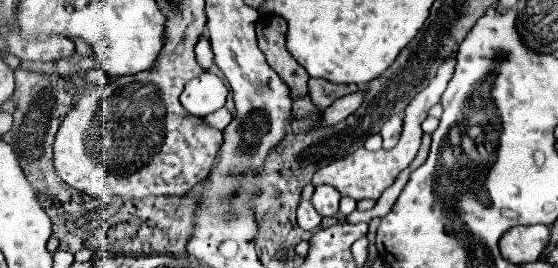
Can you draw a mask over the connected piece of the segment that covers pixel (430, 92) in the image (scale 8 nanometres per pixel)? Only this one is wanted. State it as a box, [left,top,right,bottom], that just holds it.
[313,52,455,200]

